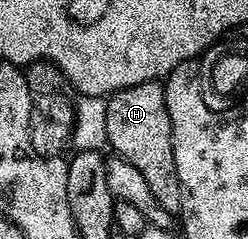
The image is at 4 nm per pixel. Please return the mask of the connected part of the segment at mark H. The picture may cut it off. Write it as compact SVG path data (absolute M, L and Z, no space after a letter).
M160 82L140 83L108 96L107 99L108 146L114 147L116 154L126 159L147 180L155 201L167 213L177 217L181 214L181 186L179 173L175 169L173 156L173 130L171 117L167 113L165 89Z

